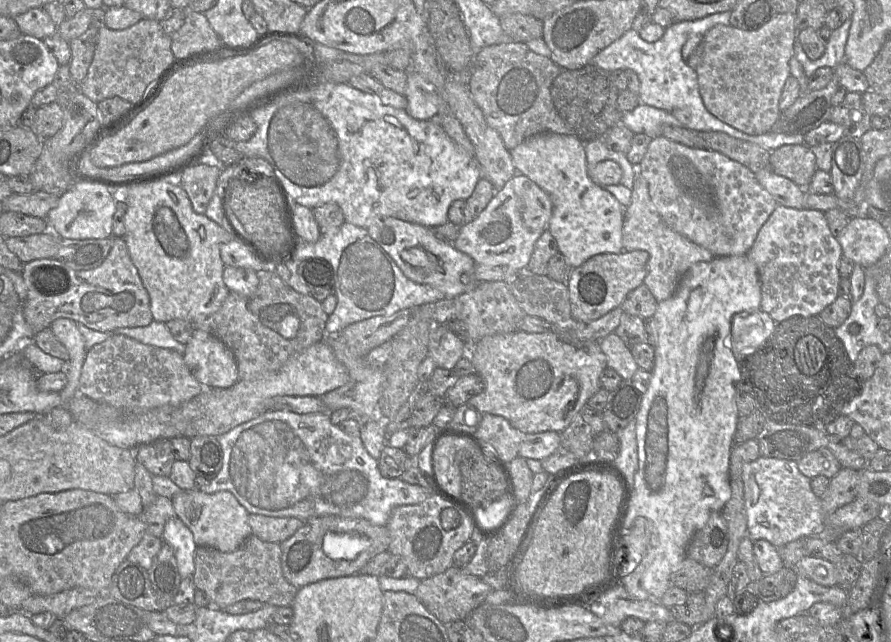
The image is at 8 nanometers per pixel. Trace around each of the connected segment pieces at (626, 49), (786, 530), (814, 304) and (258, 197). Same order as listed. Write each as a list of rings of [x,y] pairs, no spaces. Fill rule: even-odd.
[[[730,11],[719,12],[691,21],[675,21],[665,28],[664,35],[657,41],[644,41],[635,30],[628,30],[619,39],[593,57],[589,64],[593,64],[607,71],[633,70],[640,81],[638,104],[633,110],[622,113],[621,125],[627,127],[634,134],[645,134],[651,139],[662,136],[662,129],[666,125],[684,127],[697,131],[724,132],[734,138],[744,140],[773,151],[783,145],[804,144],[804,135],[785,134],[769,131],[761,135],[749,135],[731,127],[713,116],[705,107],[698,86],[696,72],[683,60],[681,49],[690,35],[703,35],[717,24],[729,25]],[[674,109],[687,109],[691,119],[687,124],[681,124],[670,112]]]
[[[760,456],[743,465],[744,504],[747,536],[752,541],[766,540],[776,548],[817,533],[826,515],[821,499],[812,491],[811,479],[798,469],[798,462]]]
[[[777,205],[747,253],[759,275],[760,310],[776,323],[791,316],[818,316],[838,297],[842,248],[832,235],[824,213]]]
[[[271,178],[252,182],[230,180],[224,199],[234,226],[268,257],[285,260],[294,250],[294,235],[284,196]]]

